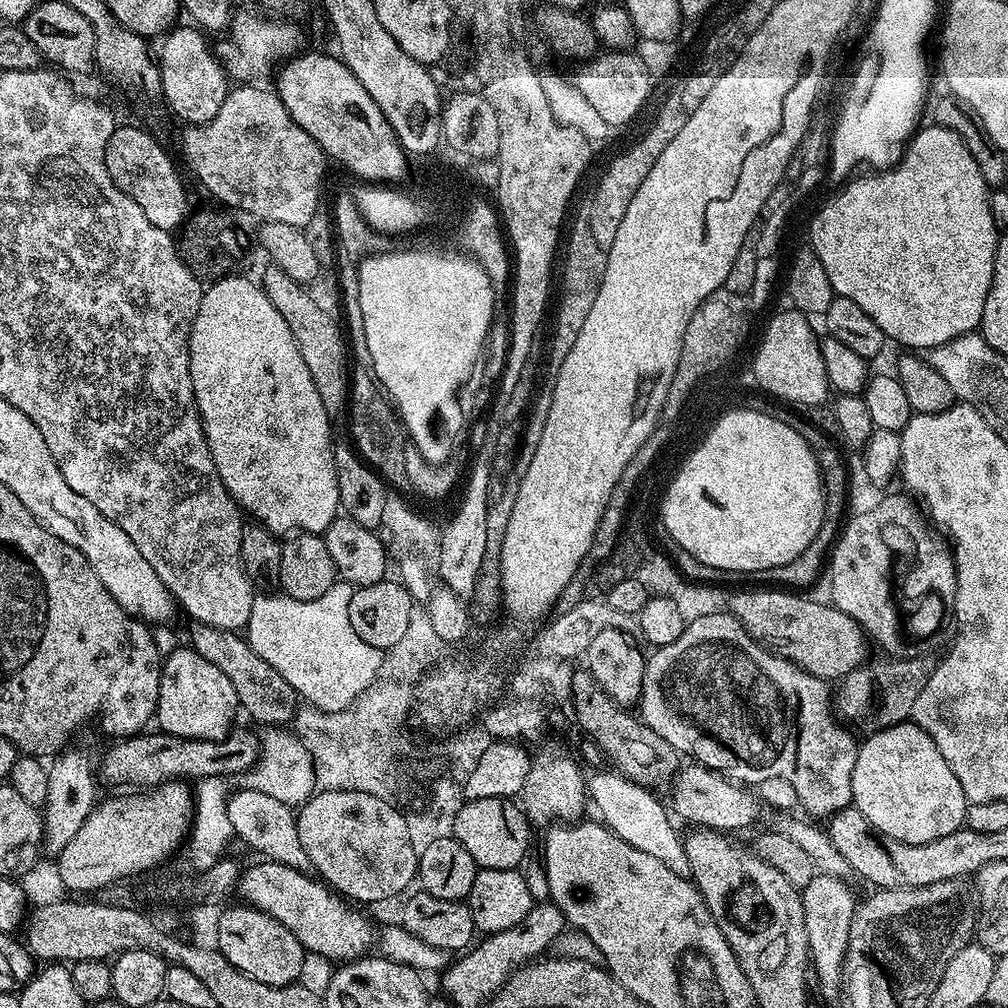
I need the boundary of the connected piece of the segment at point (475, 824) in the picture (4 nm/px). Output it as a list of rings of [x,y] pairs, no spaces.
[[[478,798],[465,800],[461,804],[452,827],[452,835],[458,842],[462,842],[462,846],[466,846],[470,858],[474,858],[477,869],[519,869],[525,863],[524,855],[528,852],[528,829],[529,820],[515,799]]]

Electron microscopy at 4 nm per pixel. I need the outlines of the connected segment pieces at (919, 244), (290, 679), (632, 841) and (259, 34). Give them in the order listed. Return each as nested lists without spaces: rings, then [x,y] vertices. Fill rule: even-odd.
[[[921,127],[908,141],[895,166],[879,174],[868,174],[872,176],[864,176],[861,180],[853,179],[848,182],[853,184],[845,183],[843,185],[845,188],[813,218],[812,225],[808,228],[808,236],[812,239],[810,247],[818,258],[818,262],[822,262],[822,267],[826,269],[833,293],[842,298],[850,298],[850,302],[862,306],[862,310],[866,310],[866,314],[870,314],[870,318],[878,322],[878,326],[884,331],[889,341],[897,340],[898,343],[905,344],[908,347],[905,349],[908,350],[931,350],[954,338],[965,336],[967,332],[976,332],[979,329],[982,306],[986,306],[986,294],[990,294],[998,239],[994,218],[990,218],[990,202],[988,201],[990,189],[982,178],[982,170],[978,170],[978,162],[974,162],[970,150],[966,150],[966,142],[962,142],[962,138],[958,138],[958,134],[954,134],[954,130],[949,128],[927,127]]]
[[[340,580],[321,598],[310,602],[290,598],[282,592],[255,595],[244,629],[244,637],[254,652],[274,666],[303,701],[324,712],[342,712],[352,705],[384,666],[381,649],[359,638],[350,623],[353,591],[353,585]]]
[[[607,771],[598,772],[587,779],[587,795],[598,808],[601,821],[628,845],[643,853],[653,854],[679,877],[690,878],[690,862],[686,857],[684,842],[670,822],[671,815],[665,803],[663,806],[649,787],[636,784],[615,771]]]
[[[237,11],[232,17],[230,33],[232,37],[224,44],[224,49],[219,49],[218,56],[222,61],[223,69],[229,81],[239,82],[244,86],[252,86],[257,82],[273,75],[277,66],[284,61],[291,60],[301,51],[304,36],[296,24],[287,24],[284,18],[269,18],[267,15],[255,16],[252,12]]]

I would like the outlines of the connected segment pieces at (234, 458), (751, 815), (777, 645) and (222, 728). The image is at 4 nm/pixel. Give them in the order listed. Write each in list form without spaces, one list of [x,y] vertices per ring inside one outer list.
[[[244,274],[223,276],[221,280],[213,280],[204,288],[204,297],[198,306],[198,314],[194,318],[190,330],[188,353],[190,354],[190,382],[194,386],[194,398],[198,406],[200,421],[204,427],[204,437],[208,443],[210,454],[214,458],[214,466],[218,466],[218,474],[233,500],[253,521],[266,525],[271,532],[292,534],[299,530],[323,534],[330,526],[330,522],[336,519],[341,511],[338,478],[332,457],[334,447],[334,439],[332,440],[333,421],[328,415],[326,406],[322,406],[322,398],[318,398],[314,378],[310,376],[309,367],[306,366],[301,354],[299,354],[294,335],[286,326],[285,319],[282,318],[281,314],[278,314],[278,310],[274,308],[270,298],[267,297],[255,279],[254,281],[247,280]]]
[[[688,762],[688,765],[681,767],[671,781],[672,804],[670,808],[677,816],[689,820],[692,826],[700,828],[711,828],[725,834],[735,833],[735,828],[748,828],[760,816],[762,804],[755,795],[752,796],[747,787],[733,782],[719,772],[704,767],[703,764]]]
[[[768,588],[733,595],[730,611],[750,634],[750,638],[757,640],[769,652],[829,682],[843,680],[852,673],[852,669],[869,659],[869,637],[858,626],[858,622],[854,622],[854,618],[847,616],[835,604],[819,604],[808,601],[804,594]]]
[[[180,646],[163,657],[160,670],[160,689],[158,690],[158,706],[154,717],[159,731],[169,732],[178,738],[202,738],[203,740],[220,740],[233,731],[238,703],[233,683],[214,666],[202,658],[191,646]]]

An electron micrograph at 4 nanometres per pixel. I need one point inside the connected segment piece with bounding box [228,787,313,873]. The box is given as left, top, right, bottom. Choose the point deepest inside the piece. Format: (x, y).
(269, 827)

